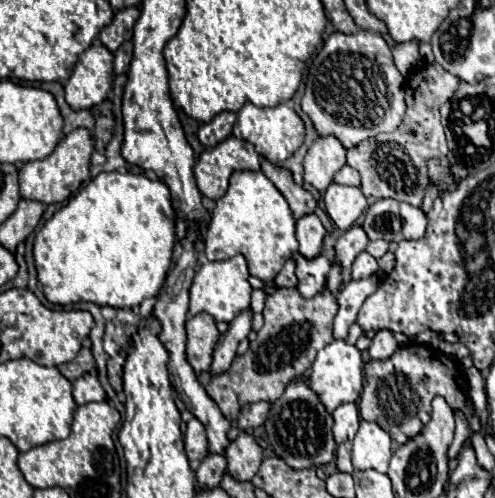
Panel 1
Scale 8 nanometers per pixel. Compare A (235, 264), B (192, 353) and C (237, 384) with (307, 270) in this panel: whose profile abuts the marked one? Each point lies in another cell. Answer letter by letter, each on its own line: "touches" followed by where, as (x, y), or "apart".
A: apart
B: apart
C: touches (304, 295)

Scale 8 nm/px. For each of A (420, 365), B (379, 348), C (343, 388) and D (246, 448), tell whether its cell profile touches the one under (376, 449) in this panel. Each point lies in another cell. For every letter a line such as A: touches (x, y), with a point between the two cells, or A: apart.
A: touches (380, 426)
B: apart
C: apart
D: apart

